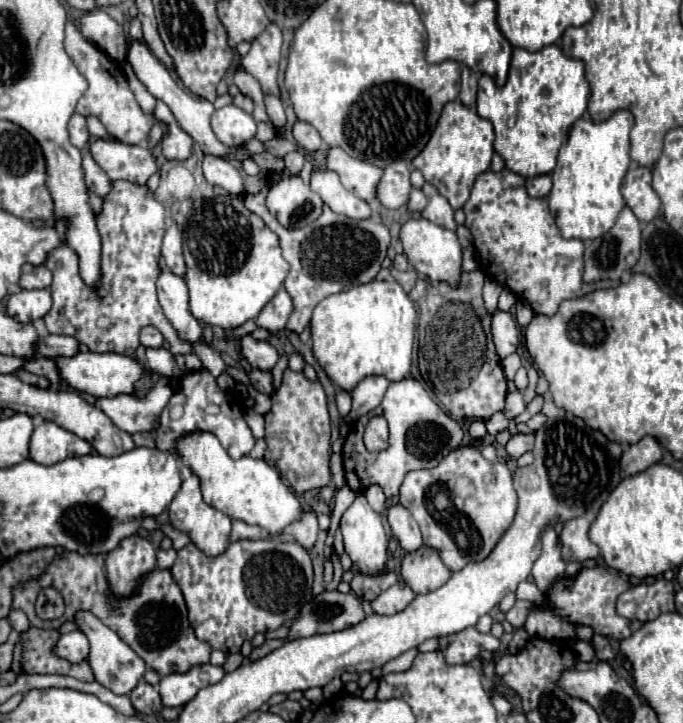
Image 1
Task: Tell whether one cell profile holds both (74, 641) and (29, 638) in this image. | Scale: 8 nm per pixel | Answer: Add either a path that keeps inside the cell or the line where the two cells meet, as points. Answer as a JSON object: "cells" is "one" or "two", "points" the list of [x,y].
{"cells":"two","points":[[60,635],[53,648],[54,653],[59,658],[78,665],[81,662],[88,661]]}

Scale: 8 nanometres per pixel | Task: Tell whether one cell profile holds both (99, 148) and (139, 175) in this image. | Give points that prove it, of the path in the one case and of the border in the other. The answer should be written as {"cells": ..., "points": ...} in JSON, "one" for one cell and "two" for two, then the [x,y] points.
{"cells":"one","points":[[130,165]]}

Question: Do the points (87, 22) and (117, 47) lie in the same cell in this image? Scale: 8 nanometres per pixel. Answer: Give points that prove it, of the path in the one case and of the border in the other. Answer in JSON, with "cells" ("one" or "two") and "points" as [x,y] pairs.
{"cells":"one","points":[[104,40]]}

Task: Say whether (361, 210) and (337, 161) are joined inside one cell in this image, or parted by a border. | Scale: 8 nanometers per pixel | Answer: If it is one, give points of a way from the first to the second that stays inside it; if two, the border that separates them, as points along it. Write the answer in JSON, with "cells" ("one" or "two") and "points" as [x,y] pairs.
{"cells":"two","points":[[322,168],[336,172],[339,175],[341,184],[347,190],[354,192],[359,198],[374,204]]}

